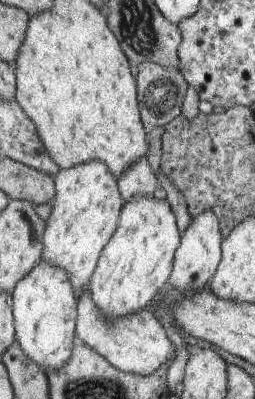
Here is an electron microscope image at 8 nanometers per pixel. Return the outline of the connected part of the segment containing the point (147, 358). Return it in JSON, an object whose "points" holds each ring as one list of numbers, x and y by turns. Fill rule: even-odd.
{"points":[[89,288,78,296,77,339,102,353,115,367,127,373,148,376,158,372,169,360,175,359,177,353,174,343,169,341,166,327,153,315,153,310,143,308,121,316,115,323,108,323,108,319,92,298]]}

